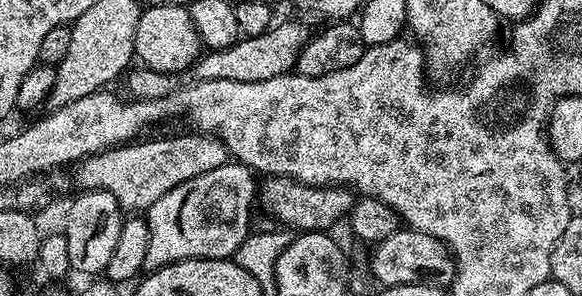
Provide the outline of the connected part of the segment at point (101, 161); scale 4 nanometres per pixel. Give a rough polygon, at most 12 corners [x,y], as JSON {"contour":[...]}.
{"contour":[[205,133],[110,147],[81,160],[81,190],[149,211],[228,152]]}

